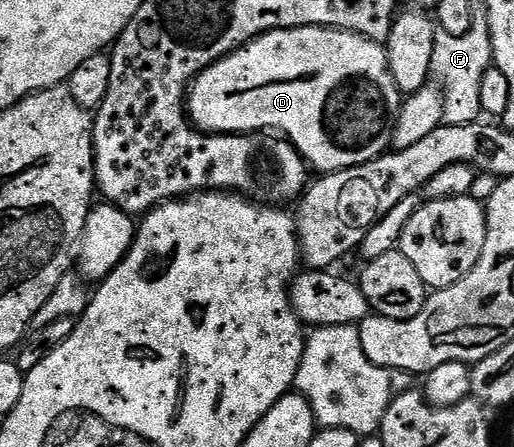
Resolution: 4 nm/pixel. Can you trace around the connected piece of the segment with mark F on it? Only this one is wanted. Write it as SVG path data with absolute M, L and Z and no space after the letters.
M478 16L466 36L450 36L450 32L437 29L432 74L444 92L445 123L474 122L481 117L482 78L492 65L492 36L487 17Z

